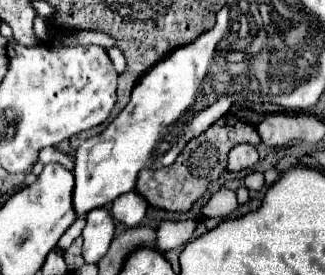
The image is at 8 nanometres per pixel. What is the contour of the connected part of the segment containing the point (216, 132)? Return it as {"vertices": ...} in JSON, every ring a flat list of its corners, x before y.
{"vertices":[[223,115,217,123,213,123,205,133,201,133,199,137,191,139,181,155,177,157,177,161,169,167,163,167,163,169,143,169,139,173,139,179,137,179,137,187,135,191,139,195,143,195,147,199,149,205,153,207,159,207,159,209,165,209,165,211,189,211,191,205,203,197,203,193,207,191,209,183,219,179,219,175,225,171,227,167,227,153,239,145,239,143,249,143,249,145,259,145,259,137,257,137,257,131,235,119,233,115]]}

